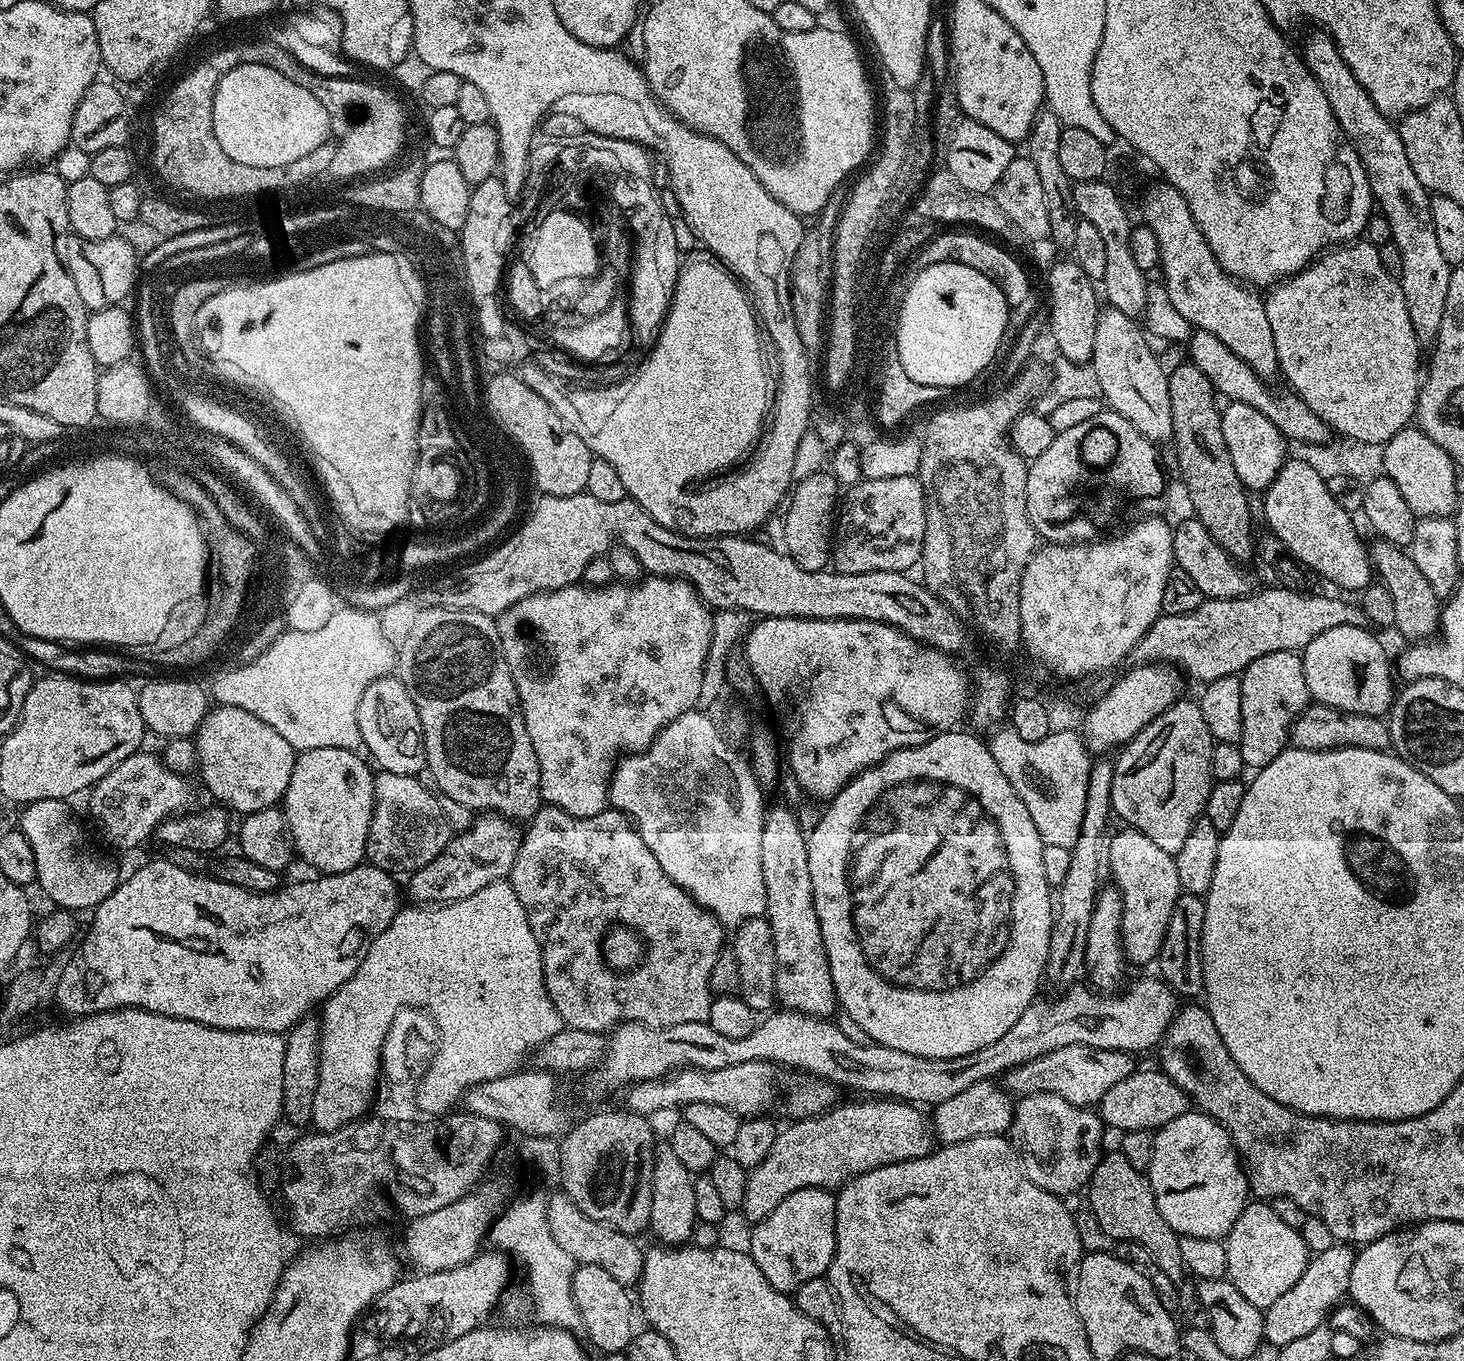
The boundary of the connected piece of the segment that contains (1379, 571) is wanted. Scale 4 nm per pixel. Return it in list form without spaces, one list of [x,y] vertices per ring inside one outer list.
[[[1379,538],[1373,541],[1370,544],[1372,567],[1375,575],[1386,586],[1386,590],[1390,590],[1390,598],[1394,601],[1395,631],[1400,631],[1408,642],[1424,642],[1435,637],[1440,626],[1442,600],[1437,596],[1434,586],[1426,582],[1422,570],[1414,566],[1411,555],[1401,545],[1391,544]]]

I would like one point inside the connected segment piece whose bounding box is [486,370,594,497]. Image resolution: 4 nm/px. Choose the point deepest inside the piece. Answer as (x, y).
(560, 461)

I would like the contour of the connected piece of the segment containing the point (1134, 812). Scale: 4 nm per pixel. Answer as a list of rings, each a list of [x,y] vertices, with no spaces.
[[[1181,698],[1171,704],[1123,745],[1120,757],[1115,757],[1113,813],[1121,816],[1127,827],[1146,834],[1160,849],[1173,854],[1182,850],[1194,822],[1204,815],[1206,798],[1214,783],[1210,770],[1213,743],[1195,699]]]

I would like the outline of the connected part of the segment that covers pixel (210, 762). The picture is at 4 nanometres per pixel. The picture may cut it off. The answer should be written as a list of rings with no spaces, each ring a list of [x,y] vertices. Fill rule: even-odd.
[[[221,704],[205,716],[194,739],[198,750],[198,777],[217,805],[233,813],[247,814],[275,808],[283,801],[298,752],[274,726],[266,726],[262,718],[238,710],[238,706]]]

